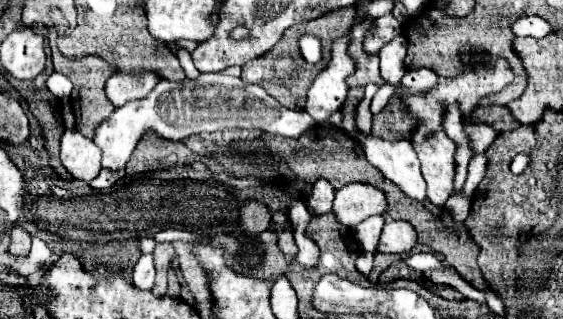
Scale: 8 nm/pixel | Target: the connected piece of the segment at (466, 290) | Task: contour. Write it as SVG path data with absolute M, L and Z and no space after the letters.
M443 266L439 270L429 270L429 272L423 272L423 276L427 280L431 280L433 284L445 284L445 286L451 286L455 288L457 292L461 292L465 298L469 300L477 300L477 302L485 302L485 294L475 290L467 280L463 280L451 266Z

